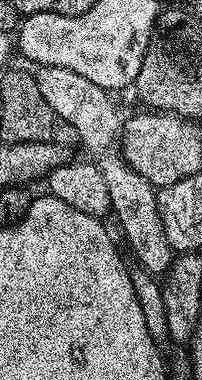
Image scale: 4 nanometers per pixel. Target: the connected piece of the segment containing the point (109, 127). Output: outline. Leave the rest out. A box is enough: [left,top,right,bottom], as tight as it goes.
[34,66,174,275]

